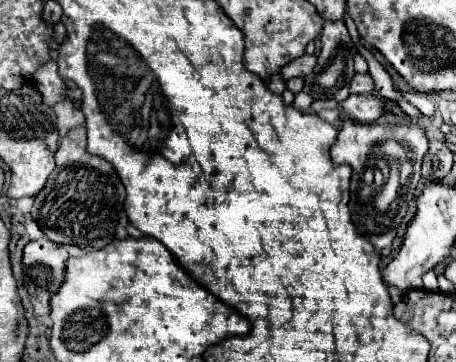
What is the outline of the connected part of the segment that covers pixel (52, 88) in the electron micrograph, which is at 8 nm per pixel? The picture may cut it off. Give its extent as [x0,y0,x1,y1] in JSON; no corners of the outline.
[32,62,65,106]

